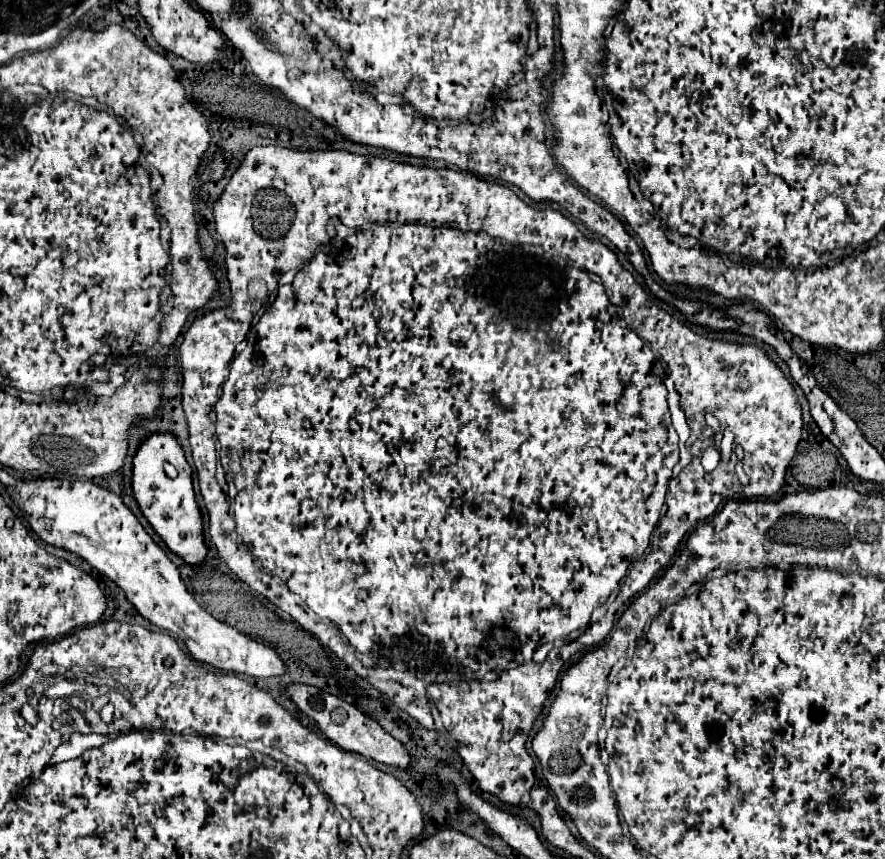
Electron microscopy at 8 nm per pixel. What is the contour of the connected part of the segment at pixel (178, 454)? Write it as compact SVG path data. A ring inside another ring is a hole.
M154 432L136 448L132 492L142 514L152 524L156 534L160 534L160 538L166 542L166 546L174 554L182 556L188 564L202 564L206 546L202 536L202 516L192 488L192 468L186 462L184 450L172 432ZM168 464L174 466L176 476L170 476L166 472Z

